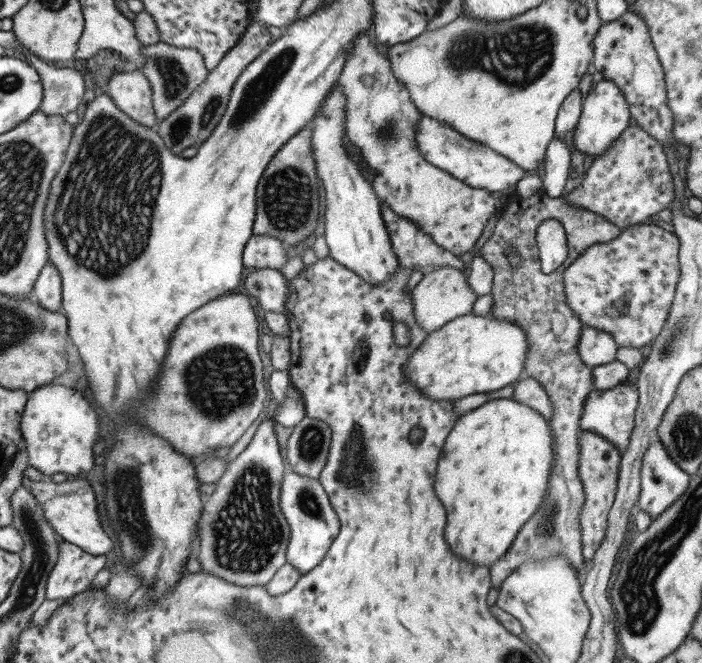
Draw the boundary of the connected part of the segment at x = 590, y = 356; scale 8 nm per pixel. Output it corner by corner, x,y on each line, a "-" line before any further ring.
583,326
576,347
583,364
597,367
613,362
618,346
607,333

